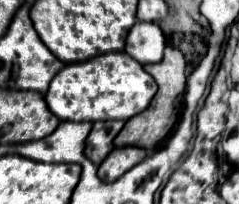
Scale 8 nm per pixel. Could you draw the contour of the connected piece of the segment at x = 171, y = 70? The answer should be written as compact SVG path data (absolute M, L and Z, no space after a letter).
M166 47L164 51L164 59L160 63L152 63L144 67L154 81L158 83L158 93L152 99L152 105L148 105L148 109L144 113L140 113L140 117L132 117L132 121L126 121L124 129L118 133L118 137L114 139L116 147L126 147L126 145L136 145L136 147L148 147L150 143L160 143L164 141L170 131L174 129L178 115L180 115L180 107L182 107L182 97L184 97L184 89L186 89L186 61L180 49L176 47Z

